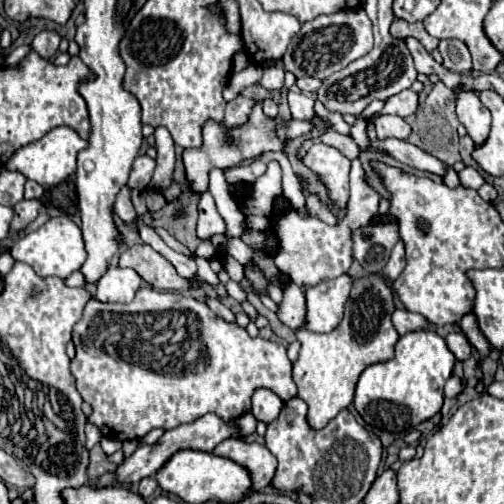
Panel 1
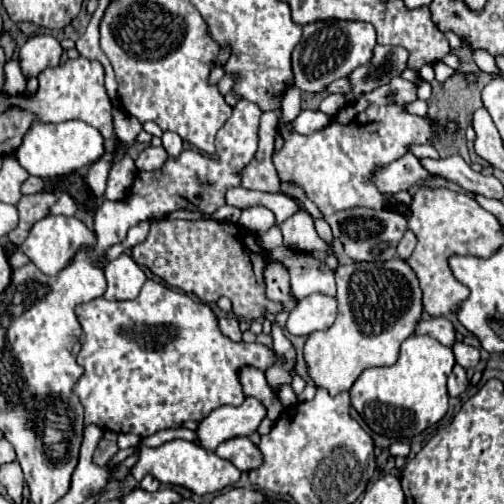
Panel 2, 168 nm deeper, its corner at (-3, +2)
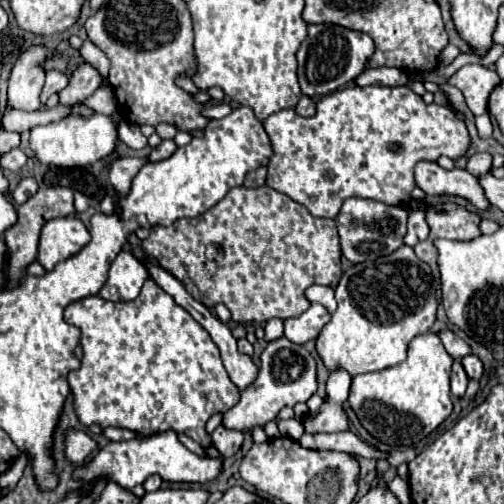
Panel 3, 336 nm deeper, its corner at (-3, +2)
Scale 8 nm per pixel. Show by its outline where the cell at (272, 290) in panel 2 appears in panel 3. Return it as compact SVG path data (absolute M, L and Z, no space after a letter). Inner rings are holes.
M269 319L265 325L265 341L275 341L283 337L283 321L281 319Z

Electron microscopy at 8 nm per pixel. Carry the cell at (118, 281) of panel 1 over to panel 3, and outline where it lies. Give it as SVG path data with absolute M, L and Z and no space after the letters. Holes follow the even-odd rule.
M119 251L111 263L109 279L101 287L99 295L109 301L133 301L137 299L147 277L149 273L141 261L127 251Z

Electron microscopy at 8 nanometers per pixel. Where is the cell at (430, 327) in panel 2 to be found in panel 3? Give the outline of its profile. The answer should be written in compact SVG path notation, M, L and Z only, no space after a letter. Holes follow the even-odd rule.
M445 329L445 331L441 331L441 333L439 333L439 337L441 337L441 341L443 341L443 345L445 345L447 353L449 353L453 359L461 361L463 357L471 355L471 347L469 347L463 339L459 339L453 331Z

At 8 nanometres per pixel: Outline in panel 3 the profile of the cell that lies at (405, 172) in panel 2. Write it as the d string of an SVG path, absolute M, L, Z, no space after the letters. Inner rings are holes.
M419 161L415 167L415 181L427 195L457 195L481 211L491 209L491 203L487 201L477 177L465 169L445 171L437 163Z

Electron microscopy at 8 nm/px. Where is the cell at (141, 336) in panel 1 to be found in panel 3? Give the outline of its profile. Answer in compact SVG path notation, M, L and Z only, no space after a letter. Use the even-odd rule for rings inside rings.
M147 279L139 297L133 301L105 301L99 295L79 299L65 309L65 321L79 327L83 359L77 371L69 373L73 409L81 425L123 427L149 435L151 431L173 429L185 433L203 447L211 447L205 423L213 413L225 413L239 401L239 391L223 369L219 349L209 333L167 295L153 279Z

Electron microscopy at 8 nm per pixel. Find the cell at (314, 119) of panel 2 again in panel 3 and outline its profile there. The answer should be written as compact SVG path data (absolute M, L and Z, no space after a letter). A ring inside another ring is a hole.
M301 97L301 101L297 103L297 107L295 107L295 111L299 113L299 115L303 115L303 117L311 117L311 115L315 115L315 101L311 99L311 97Z

